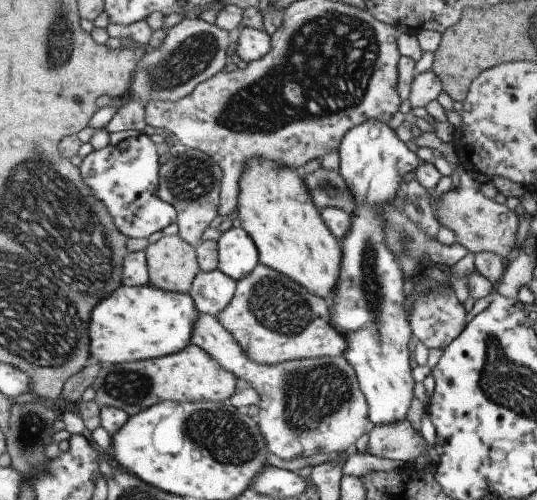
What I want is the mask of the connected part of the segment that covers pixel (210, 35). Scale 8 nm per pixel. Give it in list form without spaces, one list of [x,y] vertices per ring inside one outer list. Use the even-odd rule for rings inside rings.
[[[187,17],[174,25],[161,41],[160,47],[146,49],[139,61],[133,81],[127,94],[128,99],[141,99],[146,106],[153,101],[179,101],[193,93],[200,83],[209,81],[216,73],[223,71],[229,62],[229,47],[233,33],[207,23],[197,17]]]

